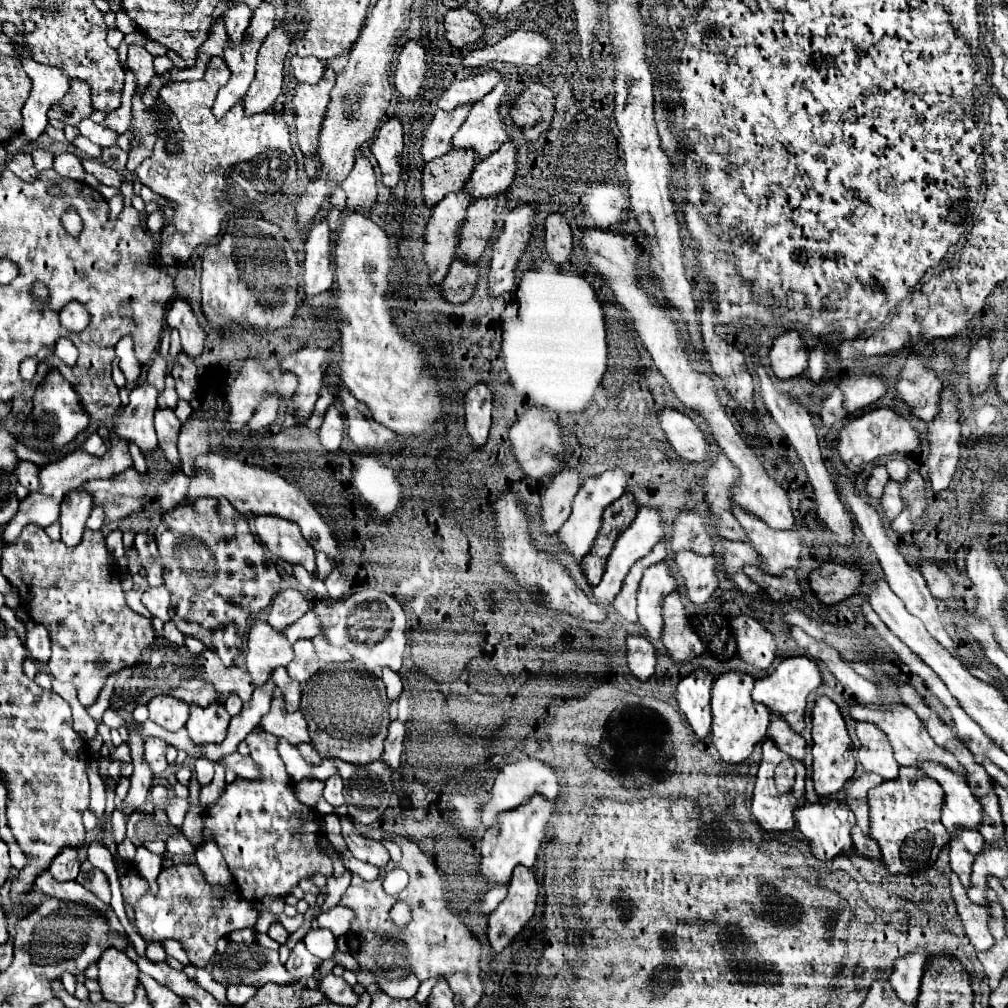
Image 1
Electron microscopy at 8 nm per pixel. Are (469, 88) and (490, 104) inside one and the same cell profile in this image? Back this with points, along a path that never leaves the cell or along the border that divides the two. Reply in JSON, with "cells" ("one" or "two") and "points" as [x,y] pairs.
{"cells":"two","points":[[472,106],[474,106],[475,103],[481,101],[481,99],[483,99],[485,95],[488,95],[503,79]]}

